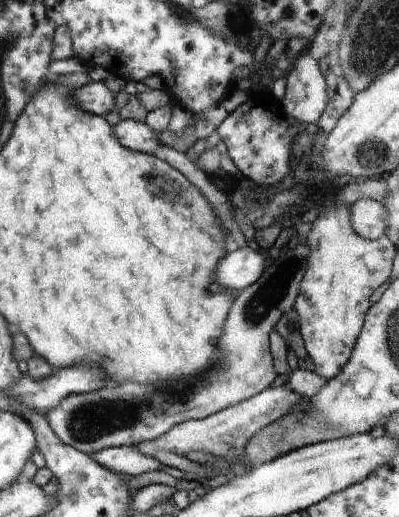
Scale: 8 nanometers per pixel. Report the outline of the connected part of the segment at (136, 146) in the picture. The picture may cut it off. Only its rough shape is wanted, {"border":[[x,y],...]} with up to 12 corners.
{"border":[[120,120],[116,137],[124,148],[156,156],[162,144],[145,122]]}

